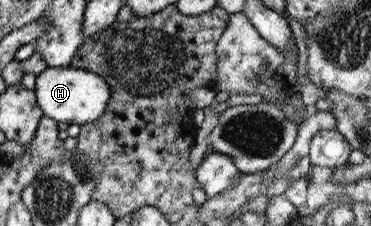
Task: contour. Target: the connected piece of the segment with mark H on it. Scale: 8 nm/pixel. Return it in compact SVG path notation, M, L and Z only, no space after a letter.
M71 66L46 67L36 77L33 77L33 91L42 116L54 119L57 123L75 124L79 127L95 122L95 119L105 111L109 97L111 97L107 83L103 83L99 75Z

